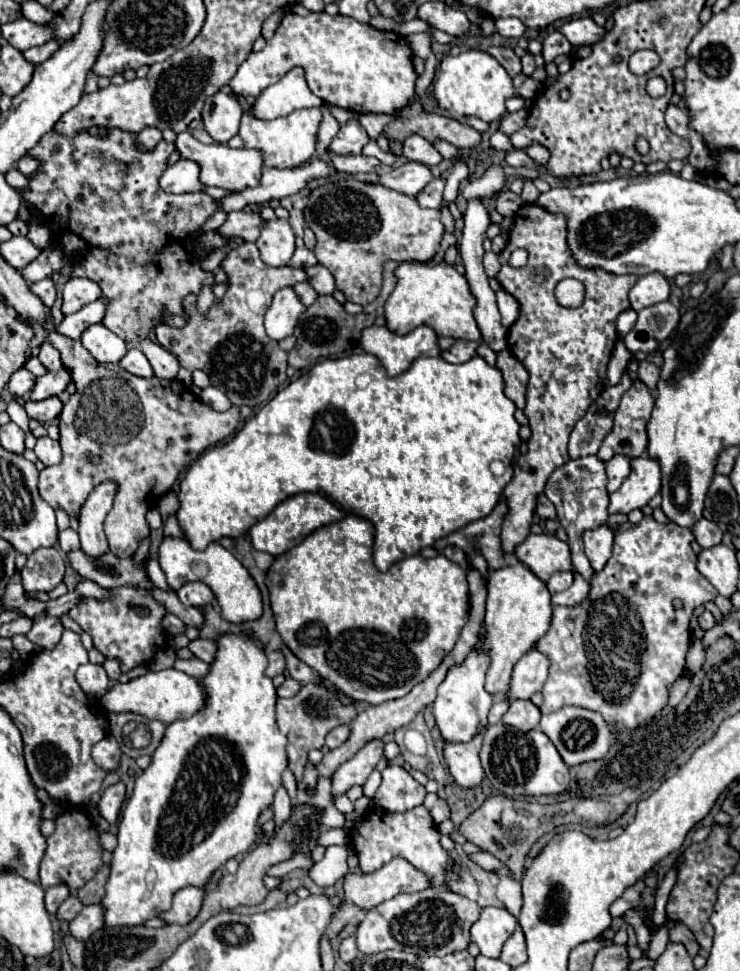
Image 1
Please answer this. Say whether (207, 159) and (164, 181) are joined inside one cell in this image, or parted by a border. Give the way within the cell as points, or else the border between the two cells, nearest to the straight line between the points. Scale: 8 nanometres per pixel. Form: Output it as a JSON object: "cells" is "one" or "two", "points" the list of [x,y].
{"cells":"two","points":[[180,159],[195,162],[196,165],[199,165],[199,178],[205,186],[223,188],[225,190],[230,190],[231,192]]}

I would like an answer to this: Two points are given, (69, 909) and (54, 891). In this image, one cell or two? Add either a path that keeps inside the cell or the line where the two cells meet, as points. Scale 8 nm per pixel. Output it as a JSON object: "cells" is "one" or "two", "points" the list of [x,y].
{"cells":"two","points":[[54,917],[56,915],[56,911],[59,909],[59,906],[71,894]]}

